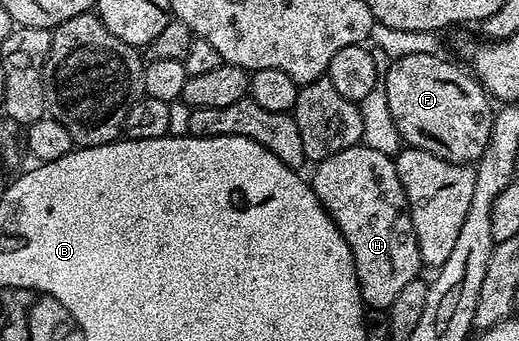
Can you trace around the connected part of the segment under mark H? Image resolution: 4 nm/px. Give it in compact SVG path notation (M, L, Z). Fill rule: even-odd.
M359 144L315 163L314 170L316 171L310 177L311 188L324 205L324 211L342 232L346 244L350 244L354 268L360 281L360 293L364 295L365 303L373 310L388 310L394 300L398 300L402 288L413 282L422 270L418 240L408 211L402 180L398 180L395 161L389 155Z

